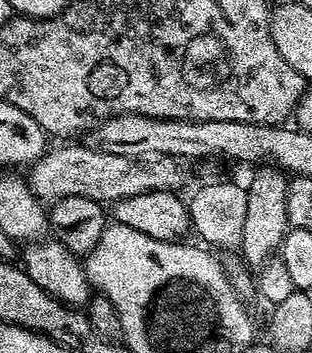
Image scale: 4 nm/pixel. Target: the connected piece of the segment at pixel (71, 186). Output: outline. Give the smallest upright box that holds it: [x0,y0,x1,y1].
[26,142,186,204]

